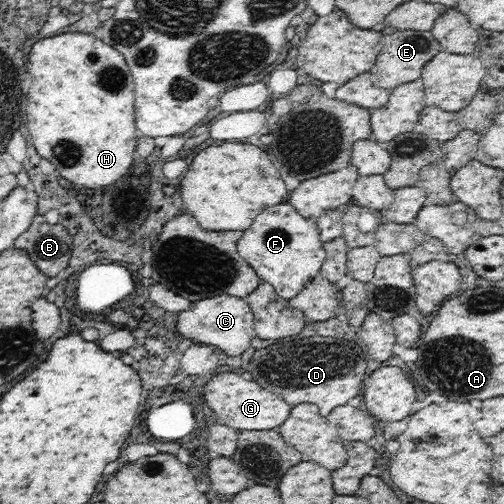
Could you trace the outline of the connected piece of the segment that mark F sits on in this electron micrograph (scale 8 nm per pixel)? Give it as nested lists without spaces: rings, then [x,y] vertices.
[[[282,202],[278,206],[270,206],[258,214],[254,224],[244,231],[238,239],[237,251],[240,257],[246,261],[262,279],[262,282],[271,284],[274,290],[282,298],[290,300],[294,298],[314,277],[316,277],[327,258],[327,252],[319,237],[319,228],[315,219],[304,218],[288,202]]]

